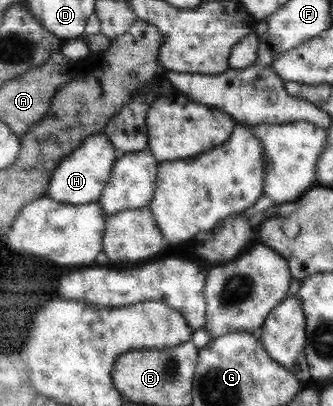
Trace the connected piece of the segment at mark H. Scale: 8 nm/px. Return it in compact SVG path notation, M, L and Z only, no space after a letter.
M105 133L88 136L55 167L49 179L46 196L57 203L98 203L105 183L111 178L111 169L118 156L118 151Z

